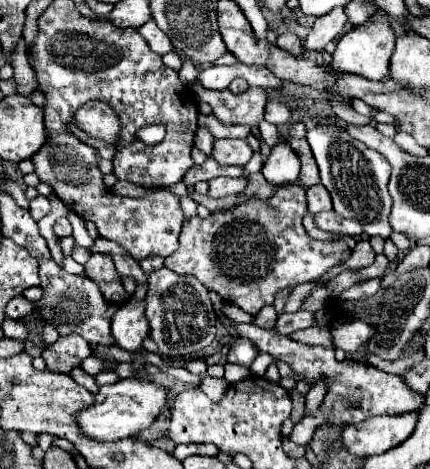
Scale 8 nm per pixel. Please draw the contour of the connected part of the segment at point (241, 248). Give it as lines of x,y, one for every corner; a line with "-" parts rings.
297,184
281,186
271,200
251,200
227,212
213,212
209,218
189,218
183,224
179,236
179,248
165,258
165,266
177,274
193,274
207,290
215,290
225,302
231,302
255,316
263,306
271,306
275,294
293,288
301,282
319,280
329,268
343,264
351,256
351,248
345,240
313,240
305,232
301,218
307,210
305,190

